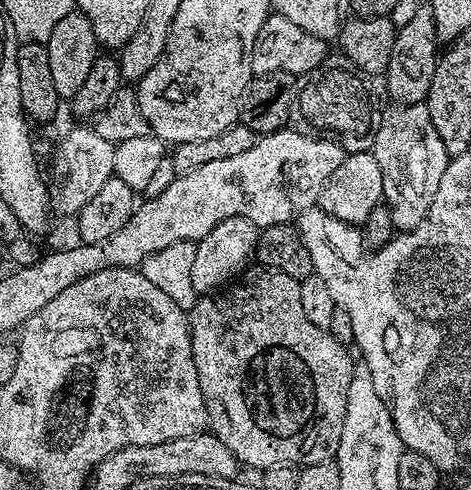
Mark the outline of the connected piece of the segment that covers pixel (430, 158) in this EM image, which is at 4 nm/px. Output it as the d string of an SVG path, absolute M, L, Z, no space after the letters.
M426 103L399 104L382 113L375 139L374 154L377 166L381 166L382 203L392 214L392 226L399 232L411 232L429 214L437 186L447 169L448 154L433 118L429 118Z

